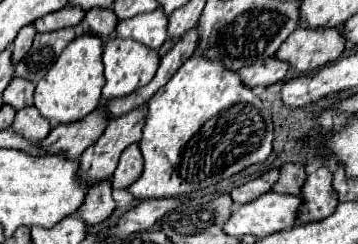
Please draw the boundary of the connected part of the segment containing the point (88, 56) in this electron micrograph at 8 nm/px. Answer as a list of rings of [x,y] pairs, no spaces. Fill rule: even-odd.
[[[83,33],[63,49],[63,55],[59,55],[57,63],[37,83],[35,107],[41,111],[43,117],[51,121],[53,127],[59,123],[75,123],[99,107],[101,89],[105,85],[101,55],[103,55],[101,39],[97,35]]]

